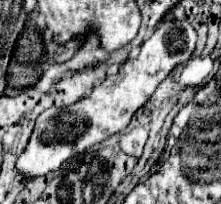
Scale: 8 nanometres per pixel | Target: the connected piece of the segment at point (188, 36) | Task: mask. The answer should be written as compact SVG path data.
M169 22L153 32L149 40L141 44L141 50L135 58L121 64L115 76L105 78L97 84L91 96L65 106L65 108L49 108L45 110L35 124L31 140L25 152L17 160L17 168L25 178L35 178L41 174L49 174L57 170L65 160L85 152L87 148L105 142L109 136L125 130L133 118L133 114L153 96L157 86L171 74L171 70L189 60L195 50L197 32L189 22Z

